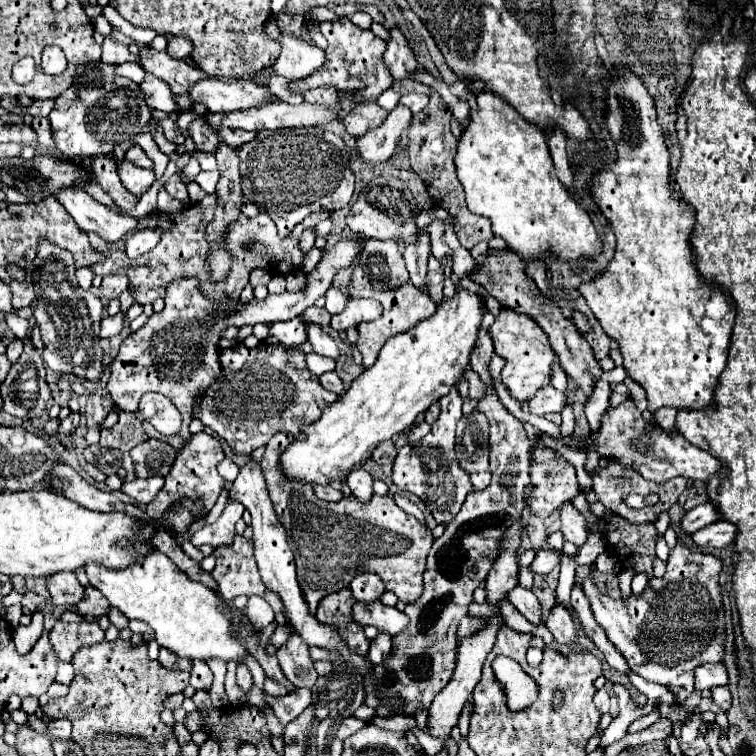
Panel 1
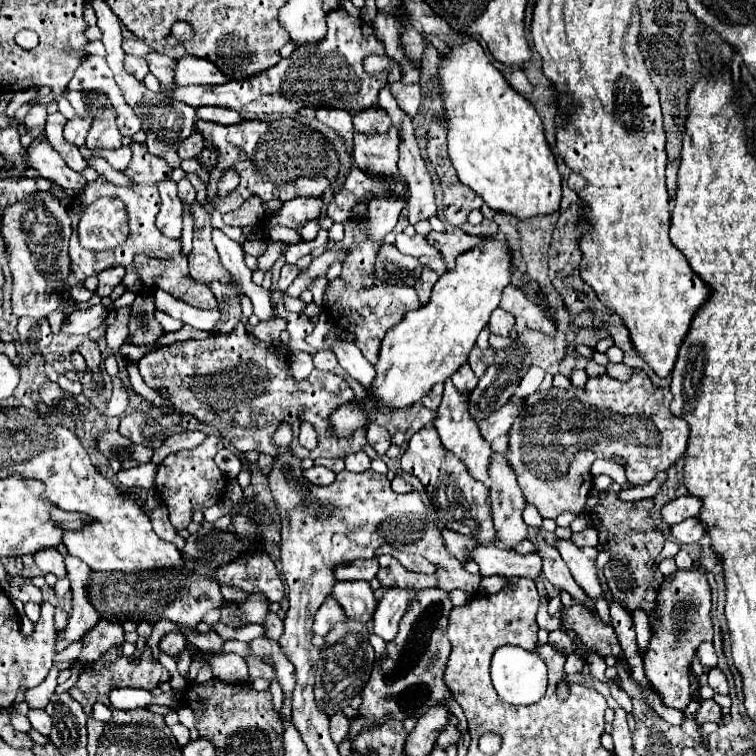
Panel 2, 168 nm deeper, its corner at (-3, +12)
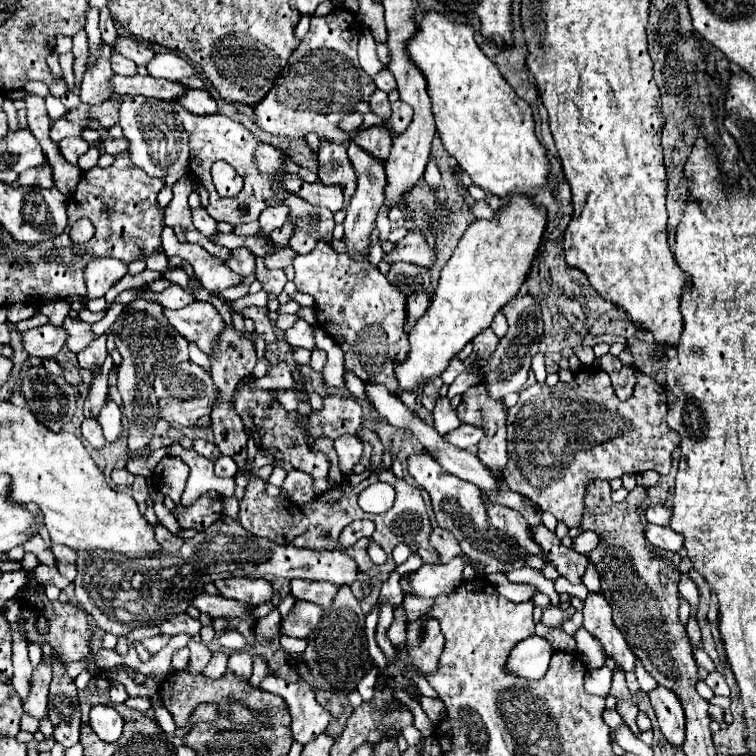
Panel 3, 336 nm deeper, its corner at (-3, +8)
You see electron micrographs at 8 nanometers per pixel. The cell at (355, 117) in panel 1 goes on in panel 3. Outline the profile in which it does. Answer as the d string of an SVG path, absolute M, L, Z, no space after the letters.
M383 124L381 126L373 126L373 128L359 130L359 134L353 140L365 152L377 156L379 160L387 160L387 156L391 152L391 144L393 144L393 138L389 136L389 130Z

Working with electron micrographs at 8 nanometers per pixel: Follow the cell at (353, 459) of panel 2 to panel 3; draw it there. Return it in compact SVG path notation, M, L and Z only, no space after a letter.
M341 436L333 442L337 456L339 456L339 470L343 476L353 474L353 466L359 464L361 452L363 452L363 442L353 436Z

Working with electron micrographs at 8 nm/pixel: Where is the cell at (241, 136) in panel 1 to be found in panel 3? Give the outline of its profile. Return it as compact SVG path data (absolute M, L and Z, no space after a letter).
M191 88L191 92L185 92L185 96L179 96L179 104L195 116L215 116L215 114L219 114L217 102L205 90Z

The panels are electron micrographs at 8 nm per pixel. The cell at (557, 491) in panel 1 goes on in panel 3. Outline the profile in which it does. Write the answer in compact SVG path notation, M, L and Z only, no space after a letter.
M585 368L581 372L575 374L575 380L571 384L565 384L565 382L559 382L555 384L553 388L547 386L547 384L533 384L525 390L521 390L519 394L519 400L513 408L509 408L509 416L507 416L507 454L509 454L509 462L507 462L507 468L505 468L505 482L509 486L509 490L513 492L519 492L523 496L527 496L529 500L533 500L543 512L551 512L559 522L565 522L569 528L573 526L579 526L581 520L583 520L583 498L585 498L585 488L591 480L595 478L603 478L603 480L611 480L611 478L621 478L623 474L641 474L641 472L647 472L647 470L655 470L659 472L661 476L667 476L669 468L671 468L671 454L673 450L679 446L681 438L675 430L671 430L665 422L667 418L667 394L665 394L665 388L661 384L657 384L651 376L643 374L643 372L637 372L637 382L635 382L635 392L629 400L619 400L613 392L613 386L611 386L611 380L609 376L603 372L603 370L595 370L595 368Z

